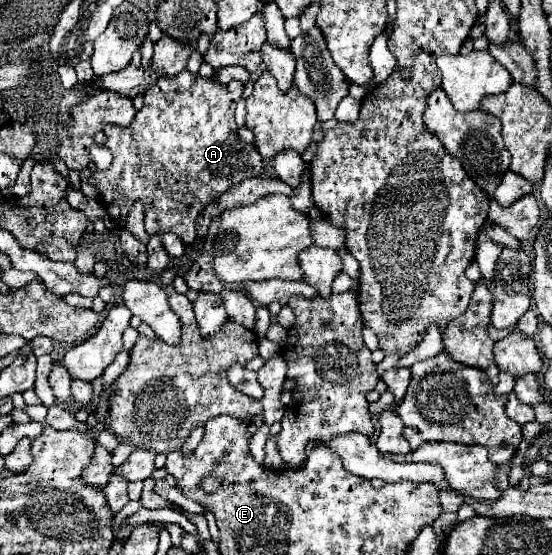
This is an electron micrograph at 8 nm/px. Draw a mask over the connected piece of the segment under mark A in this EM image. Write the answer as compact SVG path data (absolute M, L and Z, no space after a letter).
M189 70L179 72L175 78L161 78L151 90L145 92L145 104L137 112L135 120L129 126L105 126L107 148L113 154L113 164L105 172L91 174L89 182L99 190L107 214L123 228L125 216L135 200L141 200L145 206L145 230L147 234L155 232L175 232L187 246L197 238L197 218L203 210L217 202L233 184L243 182L261 174L261 154L255 146L245 144L237 134L235 124L235 106L243 94L241 82L219 84L217 80L191 74Z

